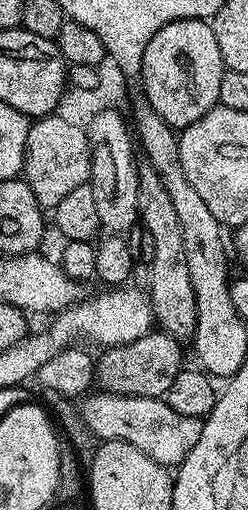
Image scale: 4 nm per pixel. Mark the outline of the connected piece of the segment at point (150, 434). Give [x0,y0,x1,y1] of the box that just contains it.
[80,392,202,468]

